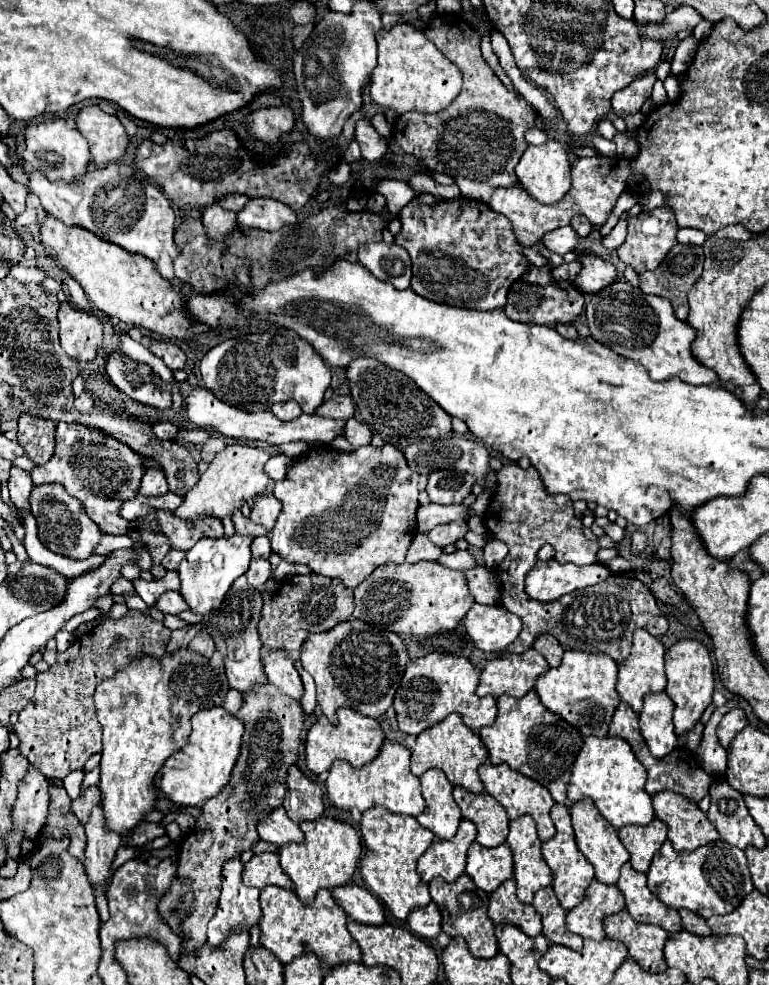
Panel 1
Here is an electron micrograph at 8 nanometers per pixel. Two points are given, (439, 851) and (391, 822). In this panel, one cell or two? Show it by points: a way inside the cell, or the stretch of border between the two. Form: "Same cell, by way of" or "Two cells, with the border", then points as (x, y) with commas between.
Two cells, with the border (428, 884), (417, 873), (417, 861), (429, 849), (431, 843), (434, 843), (434, 840), (436, 840)

